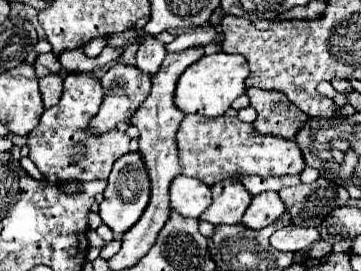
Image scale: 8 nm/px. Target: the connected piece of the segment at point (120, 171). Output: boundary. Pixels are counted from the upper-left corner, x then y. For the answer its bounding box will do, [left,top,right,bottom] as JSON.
[98,153,150,233]

